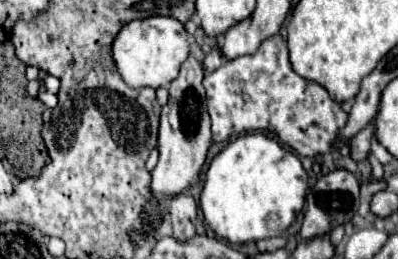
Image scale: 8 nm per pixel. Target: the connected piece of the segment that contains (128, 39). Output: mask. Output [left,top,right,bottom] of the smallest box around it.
[113,17,189,87]

